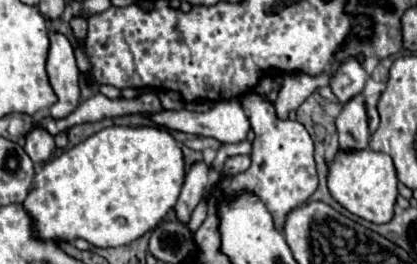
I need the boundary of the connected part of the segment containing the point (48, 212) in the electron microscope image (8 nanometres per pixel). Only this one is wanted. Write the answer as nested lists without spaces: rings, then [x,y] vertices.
[[[111,126],[99,130],[71,150],[65,150],[51,162],[45,162],[33,178],[35,190],[31,190],[23,208],[31,212],[31,220],[35,220],[35,236],[39,236],[39,240],[55,240],[59,244],[63,240],[71,242],[83,238],[97,248],[125,246],[153,230],[165,218],[179,198],[183,180],[183,154],[167,130],[155,126]]]

